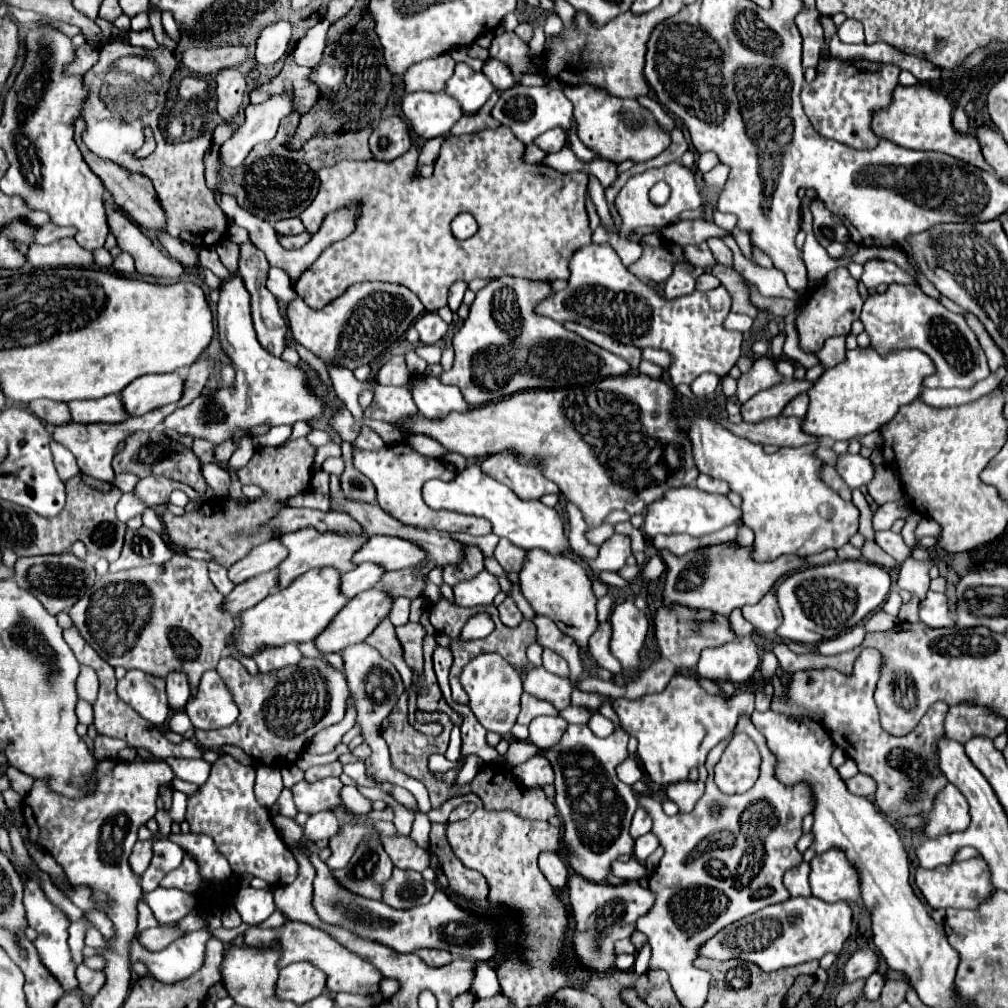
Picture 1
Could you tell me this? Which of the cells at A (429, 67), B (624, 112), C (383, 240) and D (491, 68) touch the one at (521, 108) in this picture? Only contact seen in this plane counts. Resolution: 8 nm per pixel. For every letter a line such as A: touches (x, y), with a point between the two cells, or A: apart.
A: apart
B: touches (570, 101)
C: touches (513, 133)
D: touches (506, 88)

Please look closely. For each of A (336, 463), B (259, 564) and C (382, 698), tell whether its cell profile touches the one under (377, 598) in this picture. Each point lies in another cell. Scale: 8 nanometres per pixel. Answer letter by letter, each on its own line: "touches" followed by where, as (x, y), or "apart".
A: apart
B: apart
C: touches (352, 644)

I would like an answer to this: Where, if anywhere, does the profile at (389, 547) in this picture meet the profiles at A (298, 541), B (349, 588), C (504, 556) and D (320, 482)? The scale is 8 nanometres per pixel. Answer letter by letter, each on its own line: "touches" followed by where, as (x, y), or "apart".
A: touches (358, 550)
B: touches (374, 563)
C: apart
D: apart

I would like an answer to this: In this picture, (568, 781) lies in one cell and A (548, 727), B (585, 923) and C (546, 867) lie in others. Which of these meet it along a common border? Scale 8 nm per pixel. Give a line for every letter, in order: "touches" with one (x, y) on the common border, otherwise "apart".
A: touches (559, 740)
B: touches (585, 877)
C: touches (566, 862)

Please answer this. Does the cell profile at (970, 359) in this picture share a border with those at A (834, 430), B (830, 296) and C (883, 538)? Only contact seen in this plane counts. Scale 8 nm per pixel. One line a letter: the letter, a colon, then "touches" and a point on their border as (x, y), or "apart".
A: touches (909, 348)
B: touches (861, 309)
C: apart

